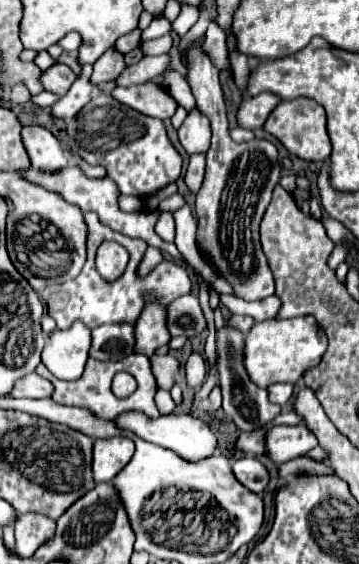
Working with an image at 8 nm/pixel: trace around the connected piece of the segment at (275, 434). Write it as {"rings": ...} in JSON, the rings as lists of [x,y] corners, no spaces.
{"rings":[[[276,425],[266,433],[266,457],[274,463],[286,463],[316,447],[316,437],[304,425]]]}

